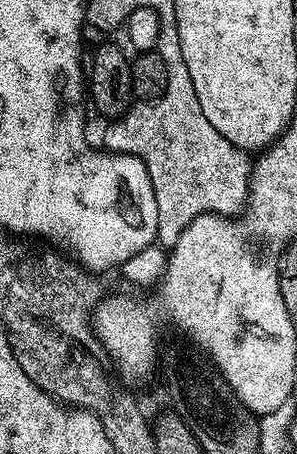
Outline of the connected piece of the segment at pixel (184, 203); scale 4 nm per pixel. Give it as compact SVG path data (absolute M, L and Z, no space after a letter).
M180 68L178 71L172 72L169 79L169 87L165 91L163 97L158 97L156 101L136 100L131 108L127 110L127 114L121 118L112 120L111 125L103 133L102 144L113 153L131 153L134 157L140 157L145 163L145 167L149 171L149 179L153 183L153 191L157 199L157 241L161 246L170 247L177 243L177 239L181 235L181 231L185 231L185 227L189 227L189 223L193 223L193 219L197 219L206 213L226 213L235 215L242 210L247 203L247 182L251 180L252 162L249 160L248 154L244 150L239 149L233 143L229 143L225 139L225 135L221 135L221 131L217 131L217 127L213 127L213 123L209 123L209 119L205 119L205 111L201 111L201 103L197 103L197 95L191 86L189 79L189 71Z

